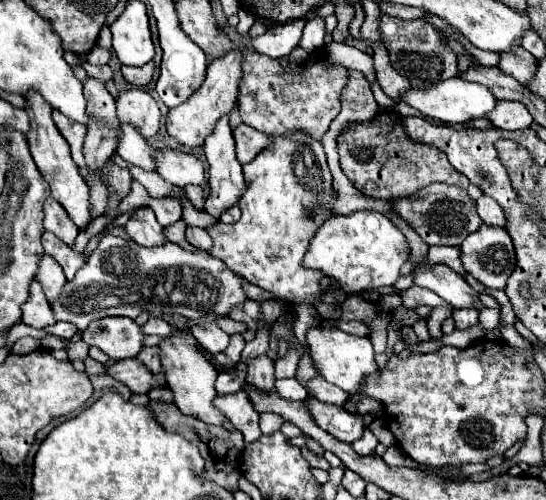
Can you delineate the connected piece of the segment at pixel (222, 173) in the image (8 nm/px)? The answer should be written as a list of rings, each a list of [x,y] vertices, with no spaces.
[[[225,114],[225,116],[221,116],[221,120],[217,120],[215,130],[205,138],[203,148],[205,148],[207,162],[209,162],[209,186],[211,186],[209,196],[205,200],[205,212],[219,218],[221,212],[227,210],[229,206],[237,204],[241,194],[245,192],[243,168],[241,168],[241,164],[237,162],[237,156],[235,156],[235,140],[233,140],[231,126],[229,126],[229,114]]]

